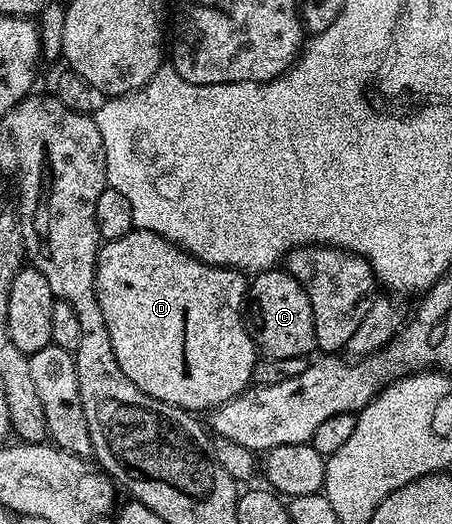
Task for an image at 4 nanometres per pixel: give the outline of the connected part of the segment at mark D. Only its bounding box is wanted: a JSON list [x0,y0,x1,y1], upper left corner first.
[96,228,256,412]

